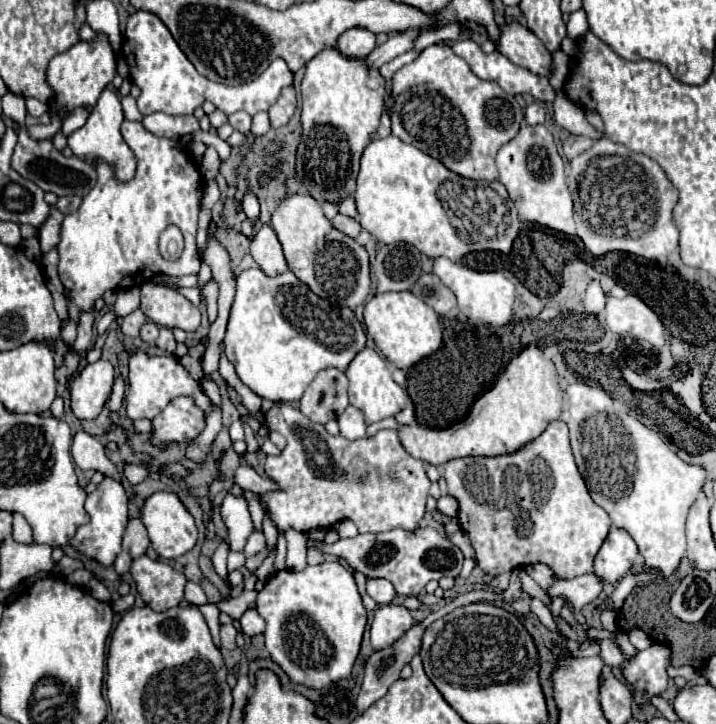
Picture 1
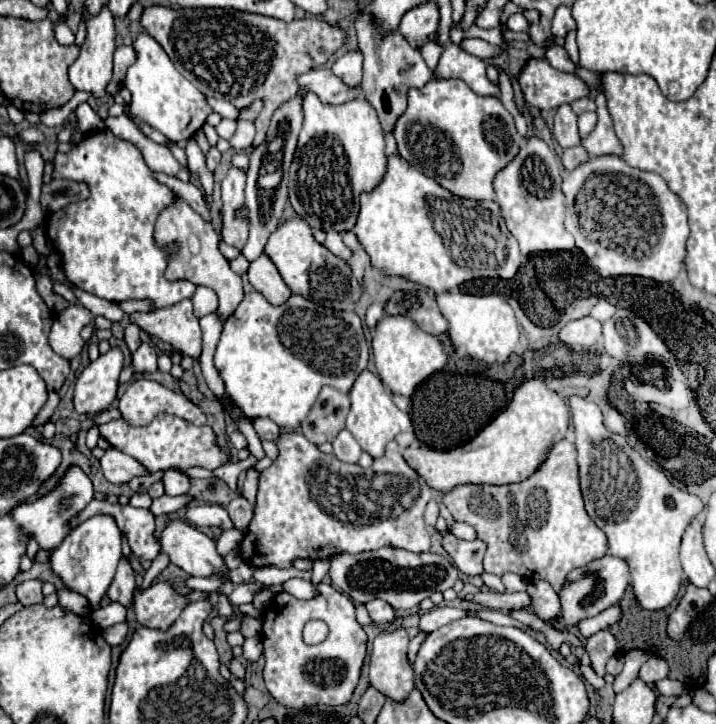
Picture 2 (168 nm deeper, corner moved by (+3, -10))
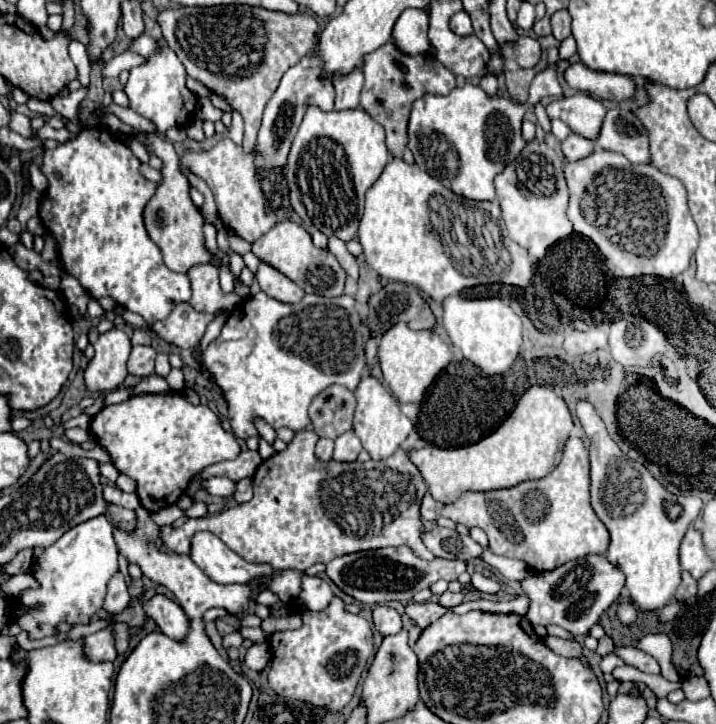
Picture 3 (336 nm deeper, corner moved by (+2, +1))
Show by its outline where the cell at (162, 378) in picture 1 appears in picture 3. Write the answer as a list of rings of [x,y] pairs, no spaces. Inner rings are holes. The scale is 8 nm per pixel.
[[[150,375],[150,377],[144,377],[140,379],[134,389],[132,389],[132,395],[146,395],[146,393],[170,393],[170,385],[164,377],[160,375]]]

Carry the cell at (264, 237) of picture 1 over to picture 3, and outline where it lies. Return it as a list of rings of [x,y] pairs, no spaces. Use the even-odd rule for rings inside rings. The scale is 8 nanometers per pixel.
[[[260,261],[258,265],[256,279],[268,297],[274,297],[284,303],[296,303],[304,295],[304,291],[294,281],[290,281],[286,275],[282,275],[278,269],[264,261]]]

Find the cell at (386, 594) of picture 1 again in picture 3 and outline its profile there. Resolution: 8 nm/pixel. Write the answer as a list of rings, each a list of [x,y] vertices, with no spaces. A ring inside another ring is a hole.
[[[376,605],[372,611],[372,617],[374,617],[374,627],[382,635],[394,635],[402,629],[400,615],[396,613],[396,609],[392,609],[388,605]]]

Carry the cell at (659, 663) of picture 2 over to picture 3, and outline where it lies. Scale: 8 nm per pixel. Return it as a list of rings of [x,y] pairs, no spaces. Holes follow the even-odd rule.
[[[610,653],[602,658],[600,663],[600,668],[603,673],[611,674],[614,668],[623,665],[625,665],[625,663],[622,659],[620,659],[618,656],[614,655],[613,653]]]

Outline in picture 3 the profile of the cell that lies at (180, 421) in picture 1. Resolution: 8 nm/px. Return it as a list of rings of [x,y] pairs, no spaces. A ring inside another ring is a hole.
[[[180,393],[134,395],[124,403],[108,405],[92,417],[90,431],[112,457],[114,467],[136,479],[138,497],[146,511],[176,503],[188,481],[206,465],[236,459],[240,443],[224,431],[220,419],[206,405],[192,405]]]

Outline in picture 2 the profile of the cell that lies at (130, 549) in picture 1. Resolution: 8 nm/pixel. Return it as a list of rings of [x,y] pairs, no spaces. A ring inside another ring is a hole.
[[[121,558],[121,562],[117,566],[117,574],[115,574],[115,578],[107,590],[107,598],[111,602],[119,602],[121,606],[127,608],[133,600],[133,590],[135,590],[133,568],[125,558]]]

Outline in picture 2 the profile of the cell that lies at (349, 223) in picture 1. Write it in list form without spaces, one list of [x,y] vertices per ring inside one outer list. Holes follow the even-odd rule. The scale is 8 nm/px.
[[[329,232],[329,234],[327,234],[325,248],[349,264],[349,260],[351,260],[351,250],[343,244],[343,240],[341,240],[339,232]]]

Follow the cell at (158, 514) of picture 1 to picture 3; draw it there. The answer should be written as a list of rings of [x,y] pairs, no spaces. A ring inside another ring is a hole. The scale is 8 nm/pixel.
[[[198,531],[190,543],[190,559],[216,583],[246,583],[262,575],[280,575],[272,565],[250,563],[232,549],[228,549],[216,535]]]

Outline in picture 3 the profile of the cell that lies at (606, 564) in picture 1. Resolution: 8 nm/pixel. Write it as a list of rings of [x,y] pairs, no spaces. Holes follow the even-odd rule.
[[[588,555],[568,561],[554,571],[534,573],[522,579],[522,589],[530,597],[530,609],[526,619],[532,625],[560,625],[572,635],[586,635],[600,615],[618,599],[626,583],[618,565],[610,563],[604,555]]]

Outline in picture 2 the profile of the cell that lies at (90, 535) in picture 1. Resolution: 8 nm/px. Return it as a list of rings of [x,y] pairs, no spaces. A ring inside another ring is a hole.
[[[93,516],[79,524],[69,536],[61,542],[57,550],[51,552],[49,564],[53,574],[57,574],[65,588],[87,598],[89,608],[97,608],[101,598],[107,594],[107,588],[115,576],[117,564],[121,560],[121,532],[111,516]]]

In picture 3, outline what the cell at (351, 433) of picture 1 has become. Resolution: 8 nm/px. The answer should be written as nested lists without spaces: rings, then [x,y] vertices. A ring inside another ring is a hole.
[[[346,431],[336,439],[336,447],[334,447],[334,459],[336,461],[354,461],[358,457],[358,453],[362,451],[362,443],[356,437],[354,431]]]

